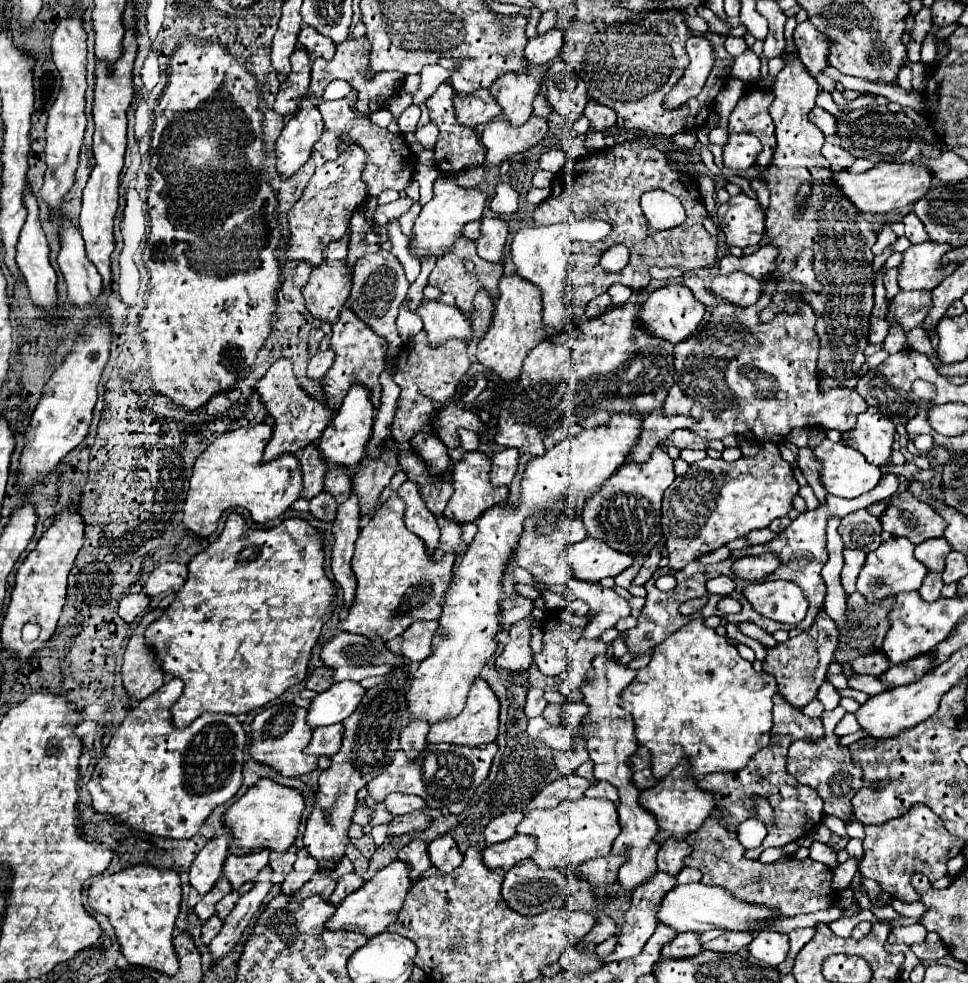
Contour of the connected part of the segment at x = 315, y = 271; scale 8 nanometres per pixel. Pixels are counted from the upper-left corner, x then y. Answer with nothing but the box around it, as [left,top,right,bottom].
[302,232,352,322]

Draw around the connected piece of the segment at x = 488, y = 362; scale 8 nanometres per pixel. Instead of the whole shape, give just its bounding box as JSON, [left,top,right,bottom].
[476,274,546,382]

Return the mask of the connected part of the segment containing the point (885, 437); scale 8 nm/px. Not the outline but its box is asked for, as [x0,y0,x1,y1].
[842,406,896,466]

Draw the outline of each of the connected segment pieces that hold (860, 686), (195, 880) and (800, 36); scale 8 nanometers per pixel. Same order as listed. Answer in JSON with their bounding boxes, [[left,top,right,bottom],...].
[[848,674,888,696],[190,834,232,894],[794,20,830,76]]

